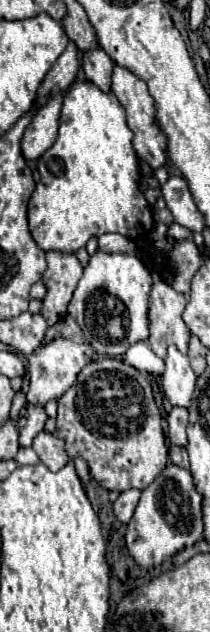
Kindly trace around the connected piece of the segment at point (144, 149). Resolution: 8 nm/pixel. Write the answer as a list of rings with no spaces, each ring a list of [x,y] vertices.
[[[114,64],[114,72],[112,72],[112,92],[116,94],[116,98],[120,100],[120,104],[126,110],[126,122],[128,128],[134,132],[134,150],[138,152],[140,160],[144,160],[146,164],[150,164],[154,170],[160,168],[166,162],[166,138],[160,132],[158,124],[156,124],[156,110],[154,110],[154,100],[146,88],[146,84],[134,76],[130,70]]]

